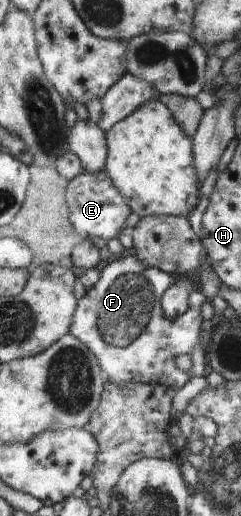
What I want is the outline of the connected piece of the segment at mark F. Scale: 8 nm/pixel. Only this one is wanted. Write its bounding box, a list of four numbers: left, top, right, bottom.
[69,255,209,391]

